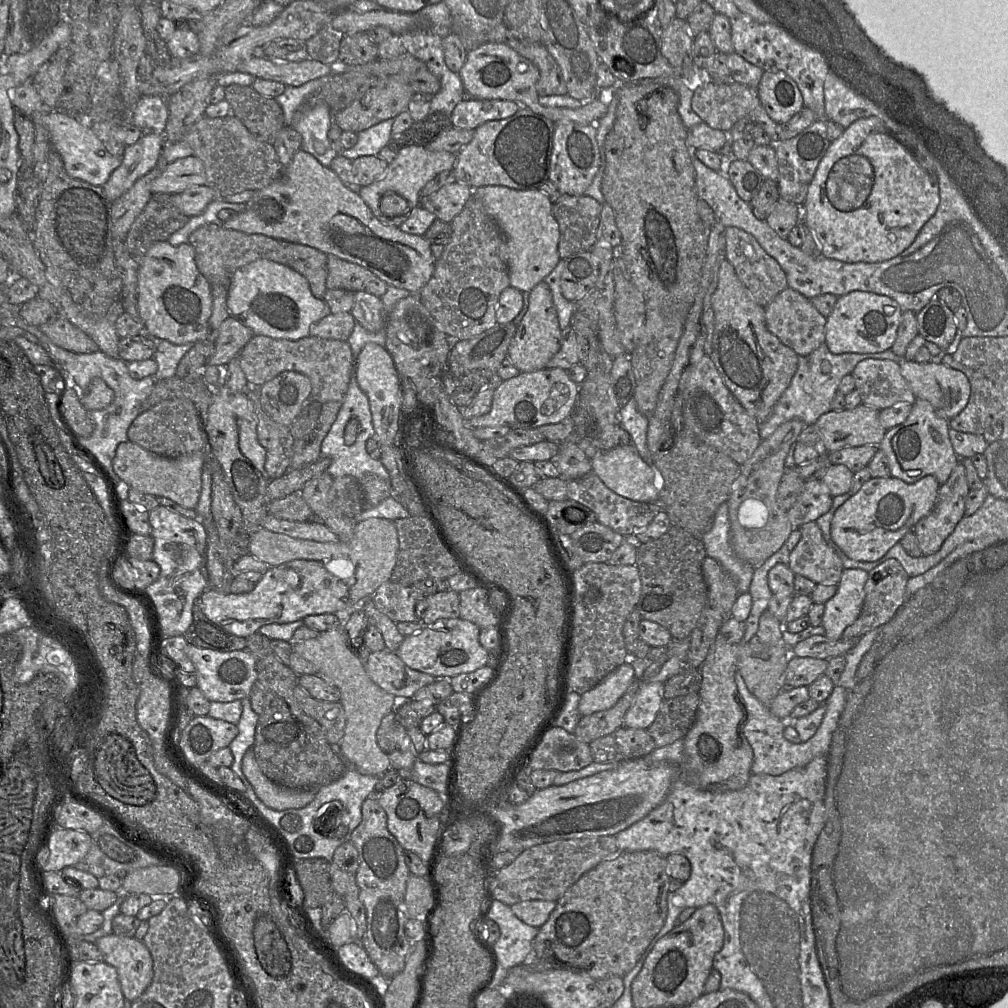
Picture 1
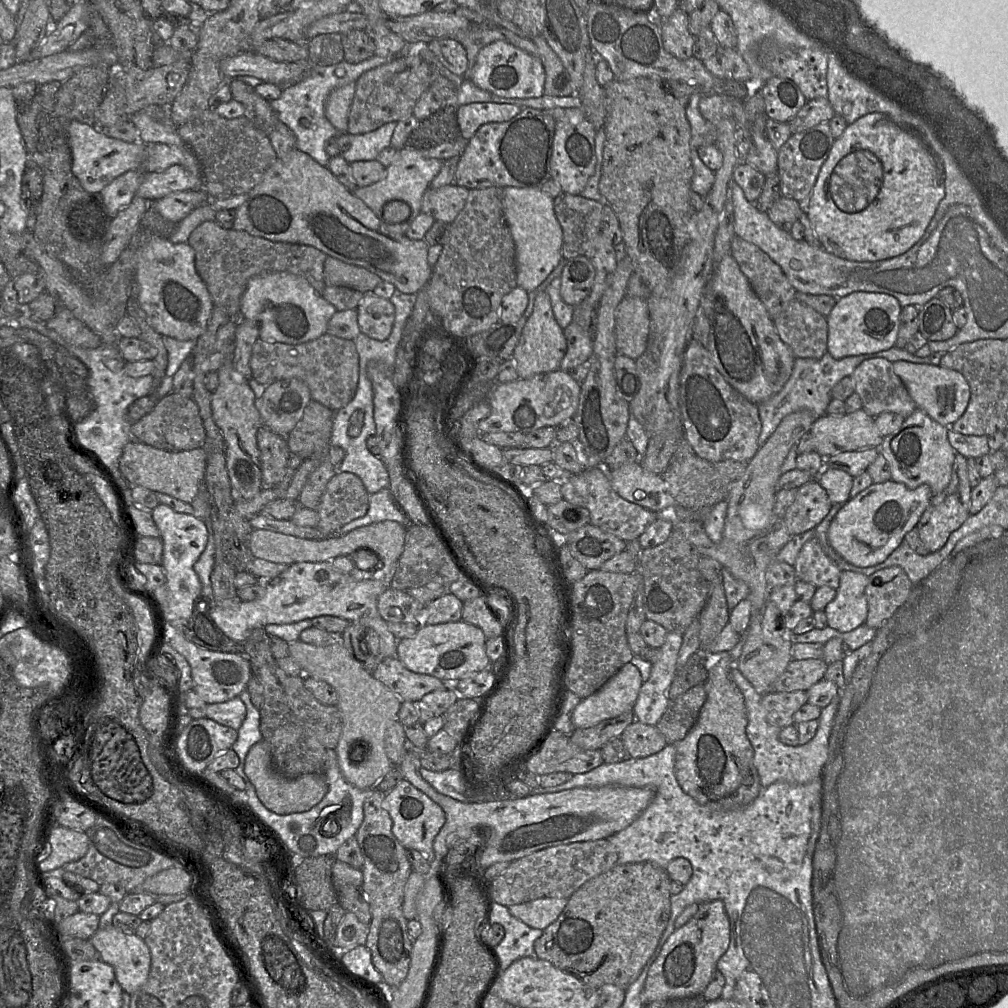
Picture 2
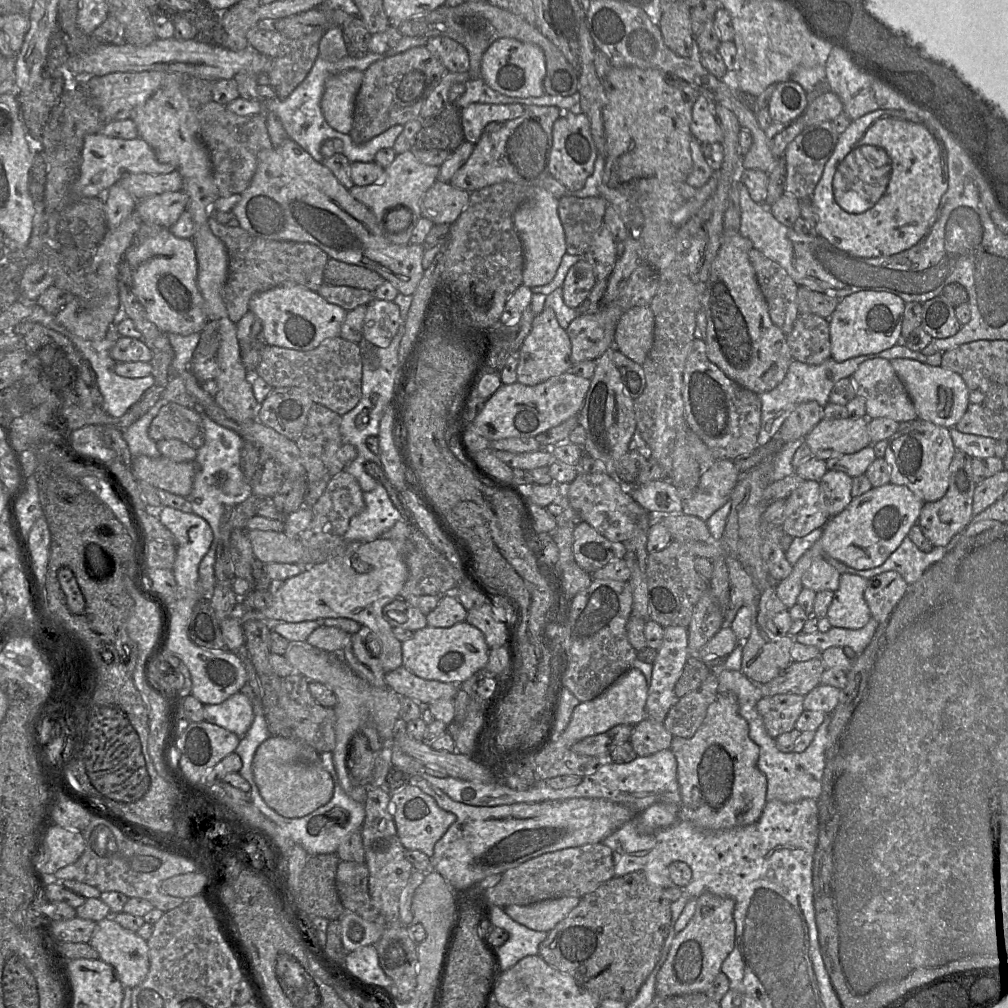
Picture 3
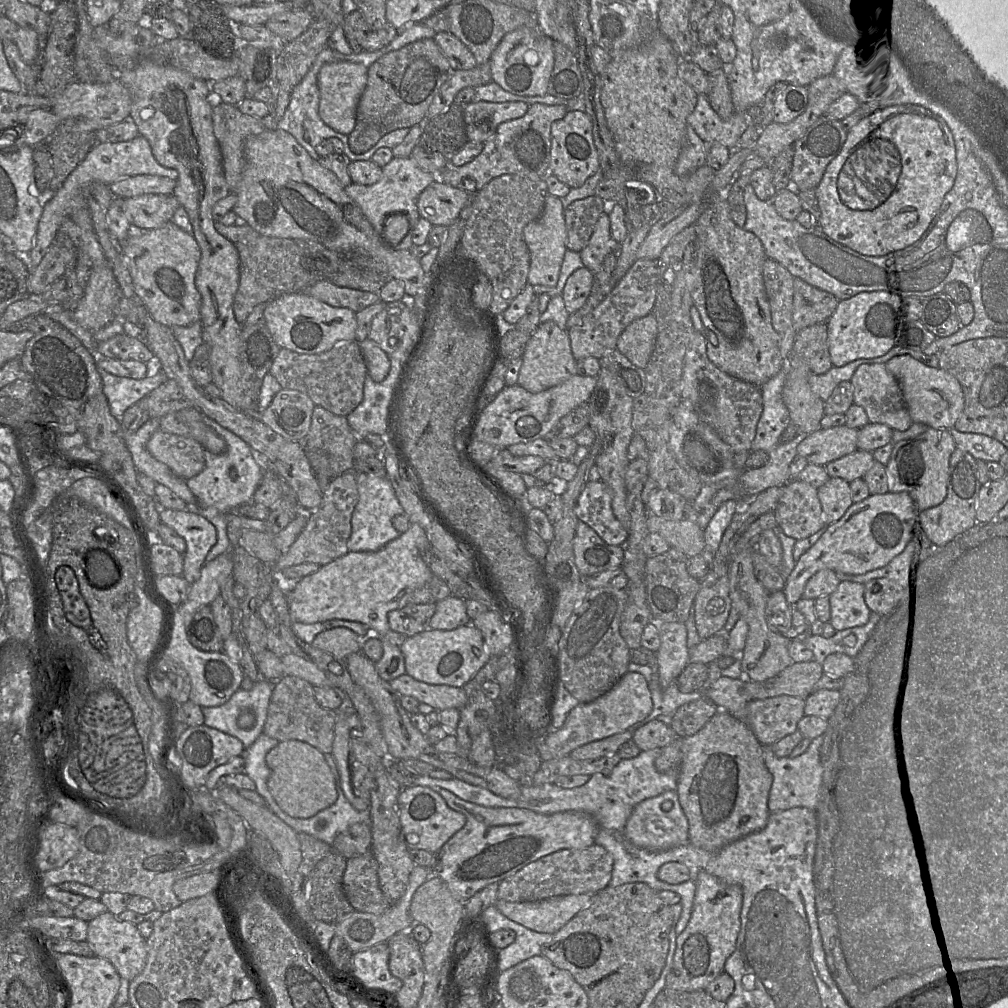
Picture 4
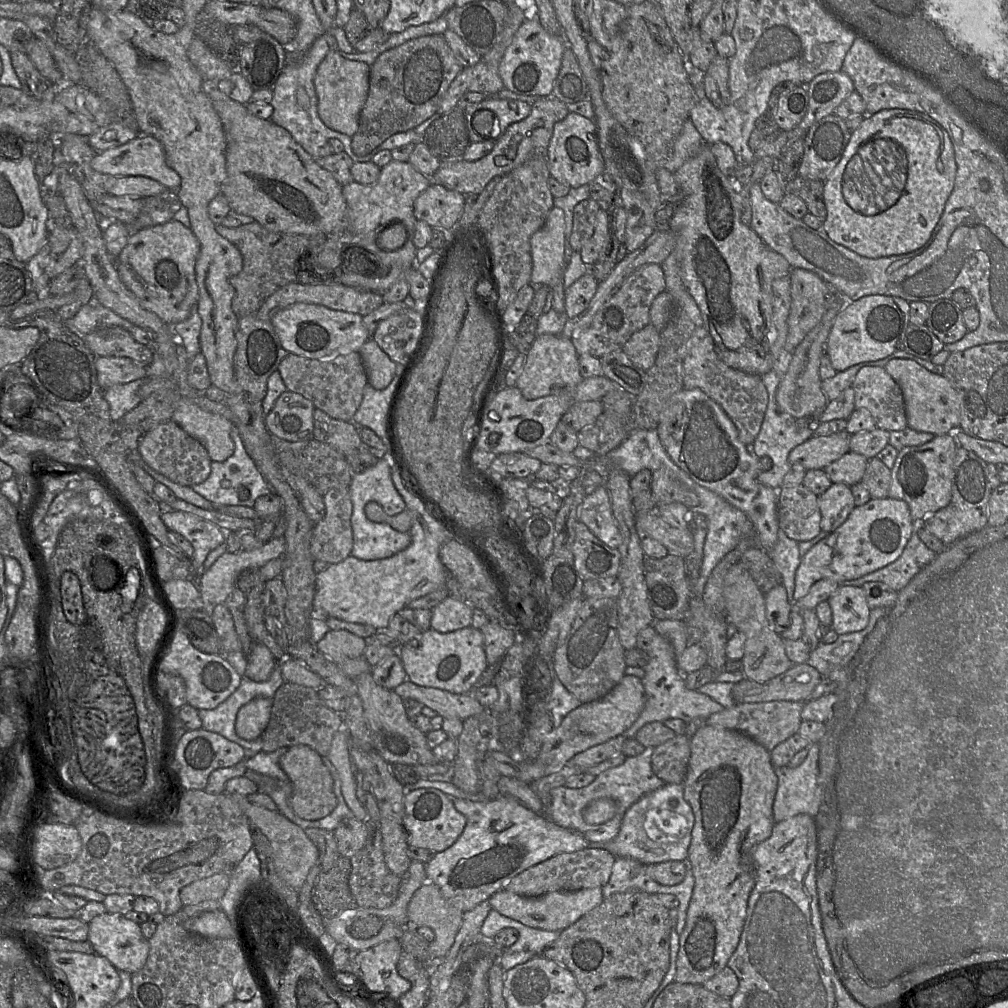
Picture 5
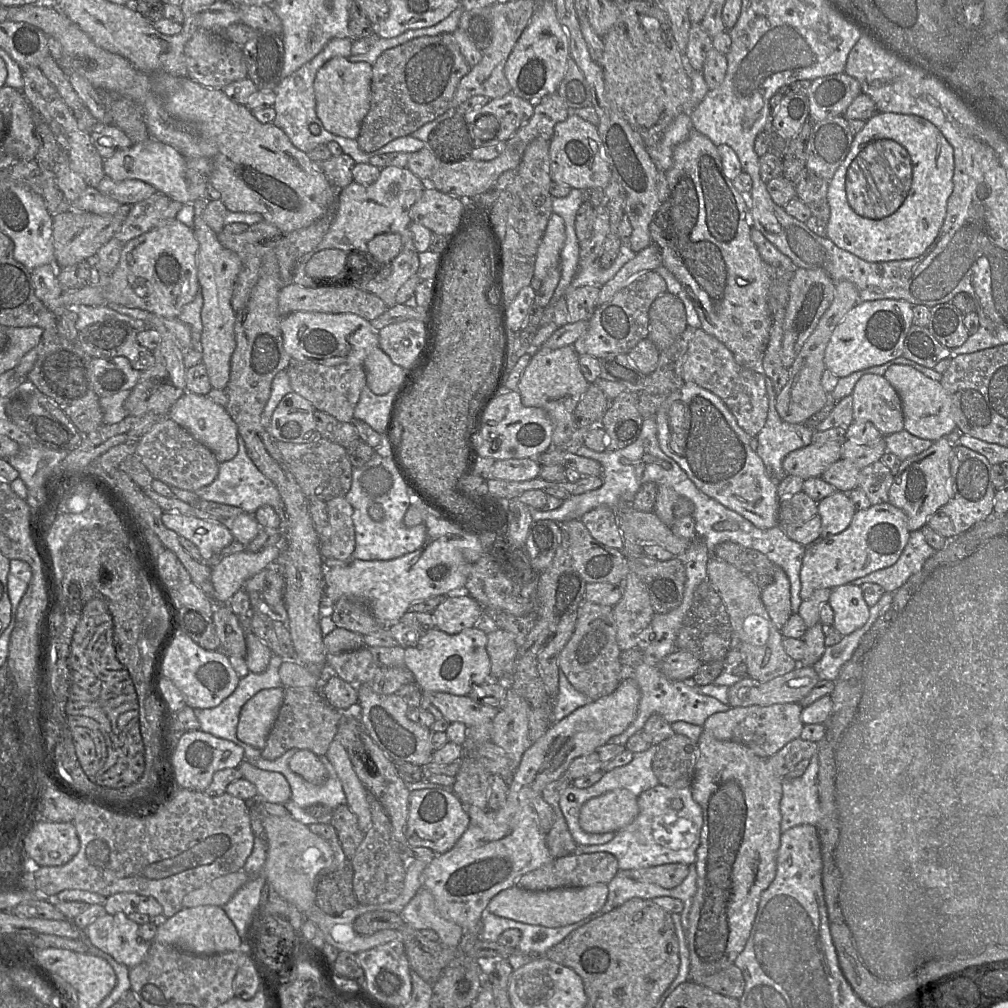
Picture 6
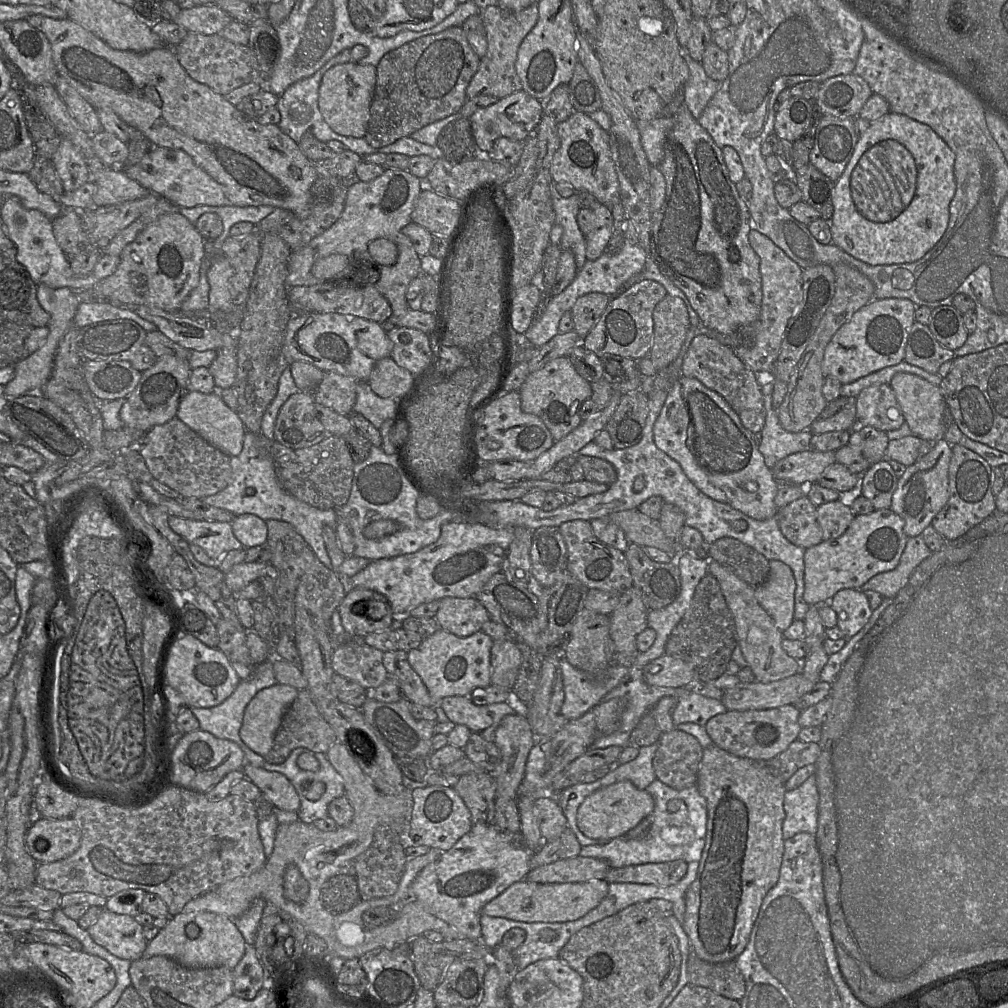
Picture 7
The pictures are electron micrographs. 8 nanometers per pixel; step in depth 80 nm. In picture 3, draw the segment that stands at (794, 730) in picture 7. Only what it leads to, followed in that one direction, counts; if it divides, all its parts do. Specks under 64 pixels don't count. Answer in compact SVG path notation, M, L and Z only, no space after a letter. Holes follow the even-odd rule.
M777 694L758 701L757 710L772 738L795 728L796 721L805 710L804 698L798 694Z

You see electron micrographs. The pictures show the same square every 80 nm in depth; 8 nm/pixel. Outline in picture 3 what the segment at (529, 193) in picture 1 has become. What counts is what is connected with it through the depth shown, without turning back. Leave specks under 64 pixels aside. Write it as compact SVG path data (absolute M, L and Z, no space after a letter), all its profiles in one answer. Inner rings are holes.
M541 185L535 186L534 196L514 213L515 229L524 251L523 285L533 288L549 283L555 276L566 253L565 232L558 212L559 199Z

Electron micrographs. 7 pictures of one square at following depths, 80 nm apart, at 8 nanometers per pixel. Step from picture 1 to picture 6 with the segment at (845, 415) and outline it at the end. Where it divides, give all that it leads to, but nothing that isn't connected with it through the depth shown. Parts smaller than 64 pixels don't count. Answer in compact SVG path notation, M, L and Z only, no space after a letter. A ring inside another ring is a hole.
M837 441L822 445L811 443L790 452L783 460L785 474L798 476L804 480L821 477L829 466L842 458L842 443Z

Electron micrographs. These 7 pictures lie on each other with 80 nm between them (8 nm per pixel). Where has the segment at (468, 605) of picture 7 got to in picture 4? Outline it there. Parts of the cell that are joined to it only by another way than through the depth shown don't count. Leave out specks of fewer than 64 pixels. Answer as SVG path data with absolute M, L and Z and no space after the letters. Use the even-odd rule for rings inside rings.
M450 595L436 603L435 613L427 622L427 627L436 630L453 630L470 623L465 599Z

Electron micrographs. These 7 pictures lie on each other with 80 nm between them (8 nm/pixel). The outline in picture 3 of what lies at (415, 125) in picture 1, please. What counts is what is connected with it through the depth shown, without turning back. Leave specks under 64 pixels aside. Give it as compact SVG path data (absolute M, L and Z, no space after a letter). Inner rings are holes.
M449 102L439 113L422 119L411 149L443 150L453 153L465 140L462 127L462 109Z

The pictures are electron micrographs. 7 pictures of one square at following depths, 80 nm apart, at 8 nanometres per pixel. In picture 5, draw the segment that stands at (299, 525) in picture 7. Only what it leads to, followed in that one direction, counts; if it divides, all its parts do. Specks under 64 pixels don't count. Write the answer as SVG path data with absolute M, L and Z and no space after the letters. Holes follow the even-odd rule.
M234 424L230 434L235 445L233 454L223 462L212 461L209 477L200 484L192 485L191 488L215 506L253 507L258 497L273 492L273 489L246 452L241 436Z

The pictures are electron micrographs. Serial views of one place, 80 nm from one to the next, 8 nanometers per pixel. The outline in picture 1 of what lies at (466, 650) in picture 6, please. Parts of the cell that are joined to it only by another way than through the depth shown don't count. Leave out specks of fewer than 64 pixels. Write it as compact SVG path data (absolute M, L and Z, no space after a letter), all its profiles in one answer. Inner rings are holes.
M460 617L437 620L416 633L405 636L396 653L411 669L436 679L451 679L487 665L489 652L479 642L479 634L480 628L476 624Z

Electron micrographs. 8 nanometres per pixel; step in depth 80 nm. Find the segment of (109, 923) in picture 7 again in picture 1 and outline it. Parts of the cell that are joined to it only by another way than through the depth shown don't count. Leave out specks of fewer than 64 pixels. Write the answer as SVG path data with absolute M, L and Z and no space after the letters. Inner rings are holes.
M109 934L95 943L103 961L115 968L124 998L131 1003L152 982L153 959L147 947L135 937Z

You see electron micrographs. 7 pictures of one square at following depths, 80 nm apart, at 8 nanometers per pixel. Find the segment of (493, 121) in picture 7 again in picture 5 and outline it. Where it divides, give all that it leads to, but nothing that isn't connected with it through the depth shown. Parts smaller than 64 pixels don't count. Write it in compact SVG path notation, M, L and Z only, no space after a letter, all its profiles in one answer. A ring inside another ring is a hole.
M488 96L483 101L469 105L464 110L467 123L468 136L471 143L484 142L486 139L479 136L472 126L473 117L482 110L490 110L498 119L498 129L493 129L492 138L497 140L499 136L515 122L525 119L531 112L531 105L520 100L500 99L496 96Z

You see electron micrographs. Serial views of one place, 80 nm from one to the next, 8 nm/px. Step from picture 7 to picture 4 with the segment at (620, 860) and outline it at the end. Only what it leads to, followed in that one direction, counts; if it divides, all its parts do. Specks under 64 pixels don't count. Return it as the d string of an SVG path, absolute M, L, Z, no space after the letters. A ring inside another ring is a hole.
M677 790L666 791L637 804L627 820L625 835L635 846L649 850L667 850L689 843L689 824Z

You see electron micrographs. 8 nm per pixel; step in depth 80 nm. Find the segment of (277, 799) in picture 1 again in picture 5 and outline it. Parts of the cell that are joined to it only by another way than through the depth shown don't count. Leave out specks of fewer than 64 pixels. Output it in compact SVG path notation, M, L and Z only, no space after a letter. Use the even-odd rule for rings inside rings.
M303 744L290 746L280 757L279 766L292 783L289 805L298 817L307 820L320 819L336 808L337 798L333 791L333 779L322 757L315 750Z

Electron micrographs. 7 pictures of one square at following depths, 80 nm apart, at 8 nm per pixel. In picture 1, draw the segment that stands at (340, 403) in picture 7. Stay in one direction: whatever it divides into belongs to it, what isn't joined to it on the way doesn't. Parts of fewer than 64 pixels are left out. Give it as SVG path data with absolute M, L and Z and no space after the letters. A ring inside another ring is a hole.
M255 335L237 355L250 385L262 386L284 371L296 371L311 381L311 400L321 404L342 401L348 391L353 369L352 350L347 341L307 336L298 340Z

